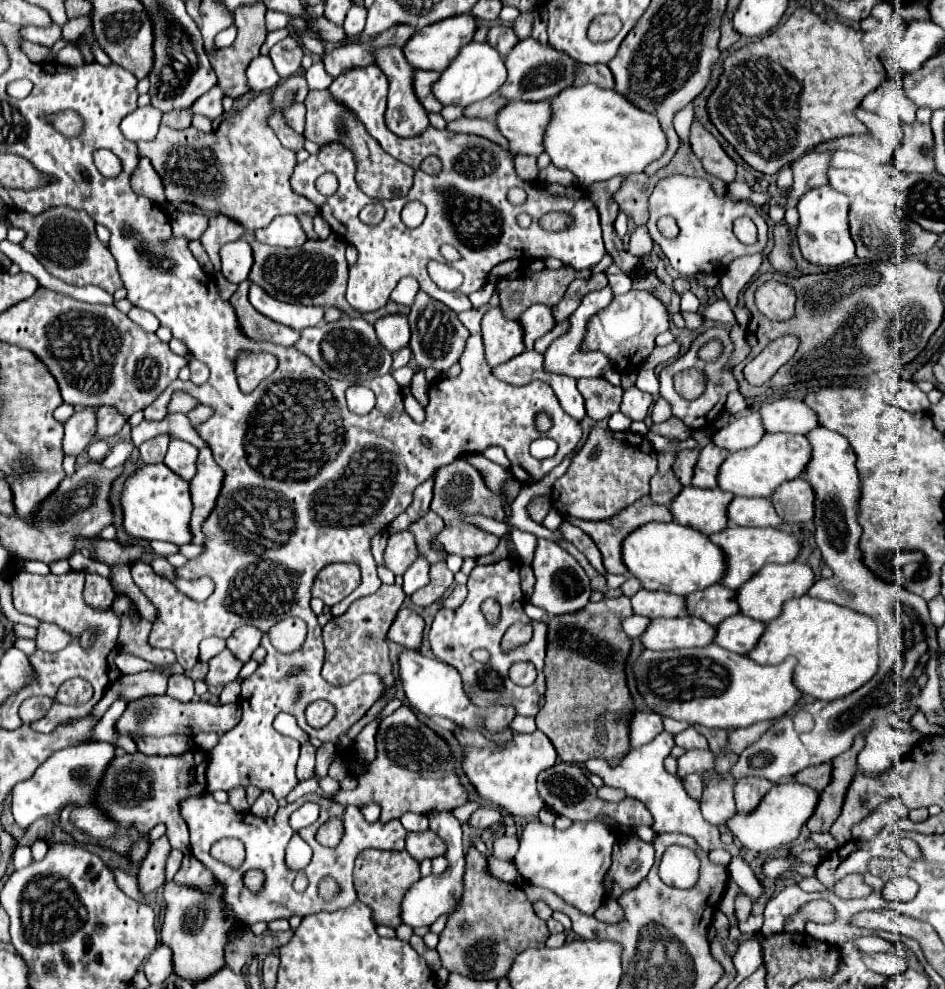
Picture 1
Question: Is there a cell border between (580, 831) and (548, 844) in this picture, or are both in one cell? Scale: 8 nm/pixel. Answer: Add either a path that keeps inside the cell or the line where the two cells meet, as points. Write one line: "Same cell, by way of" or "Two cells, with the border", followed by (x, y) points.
Same cell, by way of (564, 842)

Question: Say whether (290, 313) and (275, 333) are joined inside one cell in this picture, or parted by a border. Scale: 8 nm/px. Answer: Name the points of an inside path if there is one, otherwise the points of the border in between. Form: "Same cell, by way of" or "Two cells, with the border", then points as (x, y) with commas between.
Two cells, with the border (251, 283), (248, 294), (250, 304), (260, 314), (266, 316), (266, 318), (299, 331)

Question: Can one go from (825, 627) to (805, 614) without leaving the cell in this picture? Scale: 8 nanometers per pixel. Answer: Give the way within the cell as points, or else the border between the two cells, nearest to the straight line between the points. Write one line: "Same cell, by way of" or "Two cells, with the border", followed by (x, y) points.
Same cell, by way of (817, 620)

